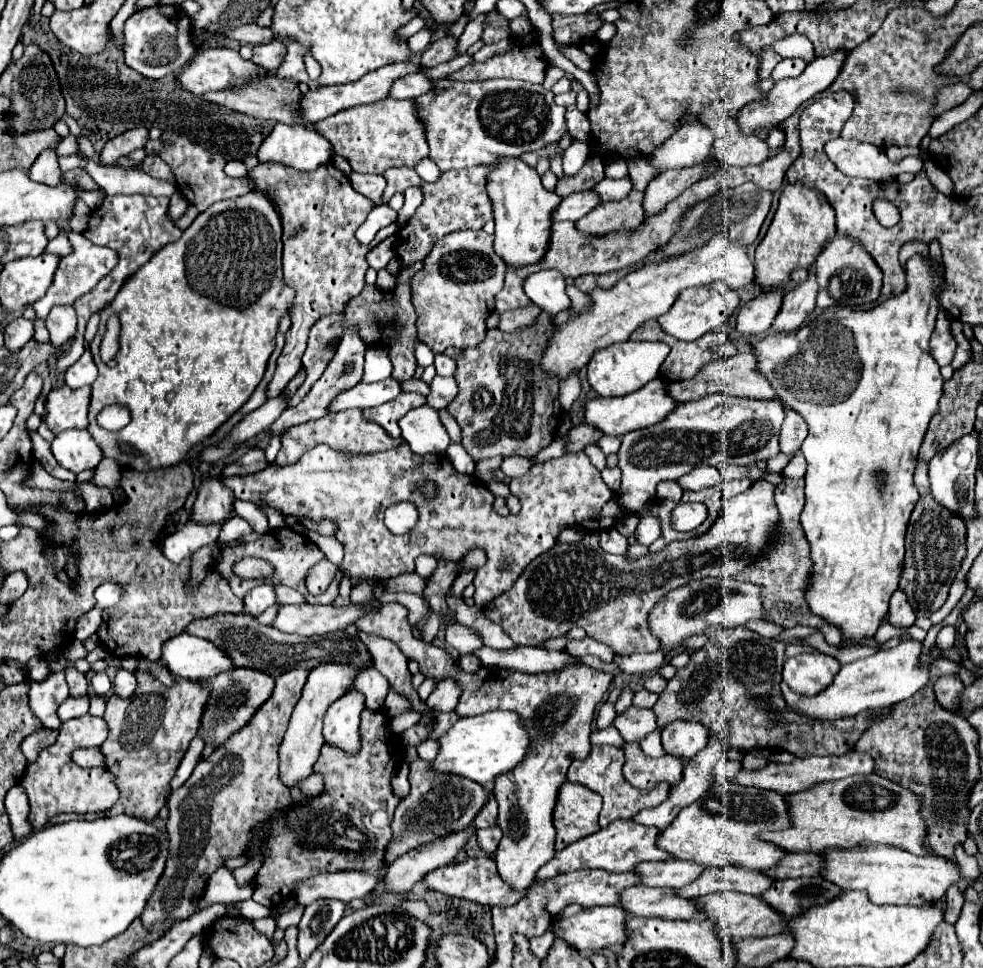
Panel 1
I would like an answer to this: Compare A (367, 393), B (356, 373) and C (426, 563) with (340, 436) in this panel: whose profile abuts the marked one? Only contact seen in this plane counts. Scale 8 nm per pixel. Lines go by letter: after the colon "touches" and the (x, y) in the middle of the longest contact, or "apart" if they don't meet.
A: touches (346, 409)
B: touches (306, 422)
C: apart

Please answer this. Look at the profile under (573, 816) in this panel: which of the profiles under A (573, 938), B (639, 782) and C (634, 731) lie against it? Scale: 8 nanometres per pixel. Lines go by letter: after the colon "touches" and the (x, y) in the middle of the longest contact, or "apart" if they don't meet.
A: apart
B: apart
C: apart

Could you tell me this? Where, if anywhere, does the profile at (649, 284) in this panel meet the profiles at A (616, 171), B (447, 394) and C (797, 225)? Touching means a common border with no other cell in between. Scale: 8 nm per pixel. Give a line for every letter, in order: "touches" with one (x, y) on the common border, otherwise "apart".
A: apart
B: apart
C: touches (753, 275)

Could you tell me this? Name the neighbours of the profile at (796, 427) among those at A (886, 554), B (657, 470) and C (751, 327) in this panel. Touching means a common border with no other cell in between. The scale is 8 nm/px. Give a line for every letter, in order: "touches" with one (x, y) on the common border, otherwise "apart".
A: touches (804, 419)
B: touches (779, 430)
C: apart

